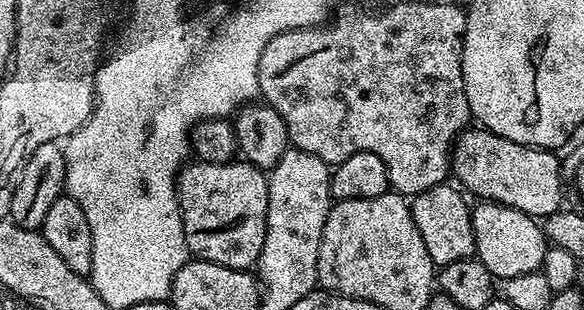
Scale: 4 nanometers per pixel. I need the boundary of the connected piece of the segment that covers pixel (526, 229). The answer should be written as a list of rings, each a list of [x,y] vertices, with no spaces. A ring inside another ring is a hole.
[[[481,201],[472,206],[472,227],[476,241],[475,257],[486,264],[493,278],[503,280],[523,274],[535,274],[541,269],[550,243],[544,236],[541,223],[526,212],[518,212],[518,208],[497,202]]]

